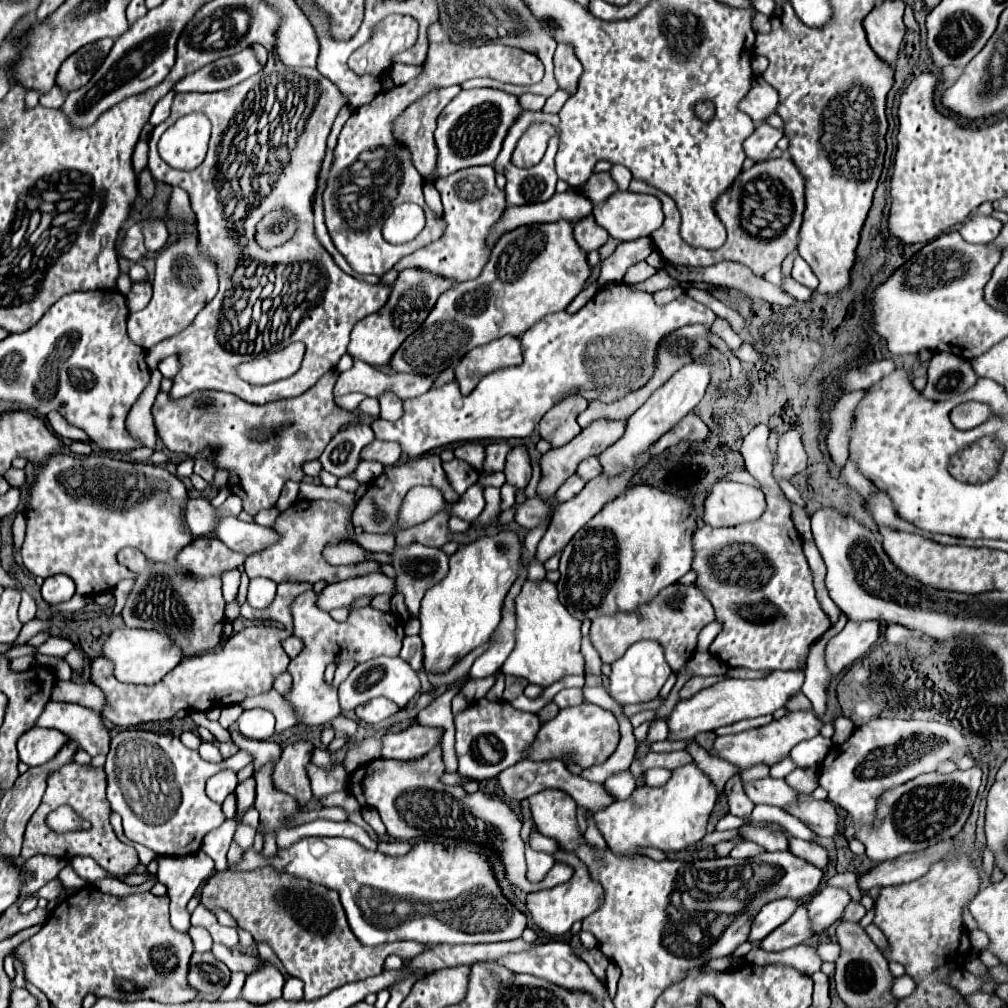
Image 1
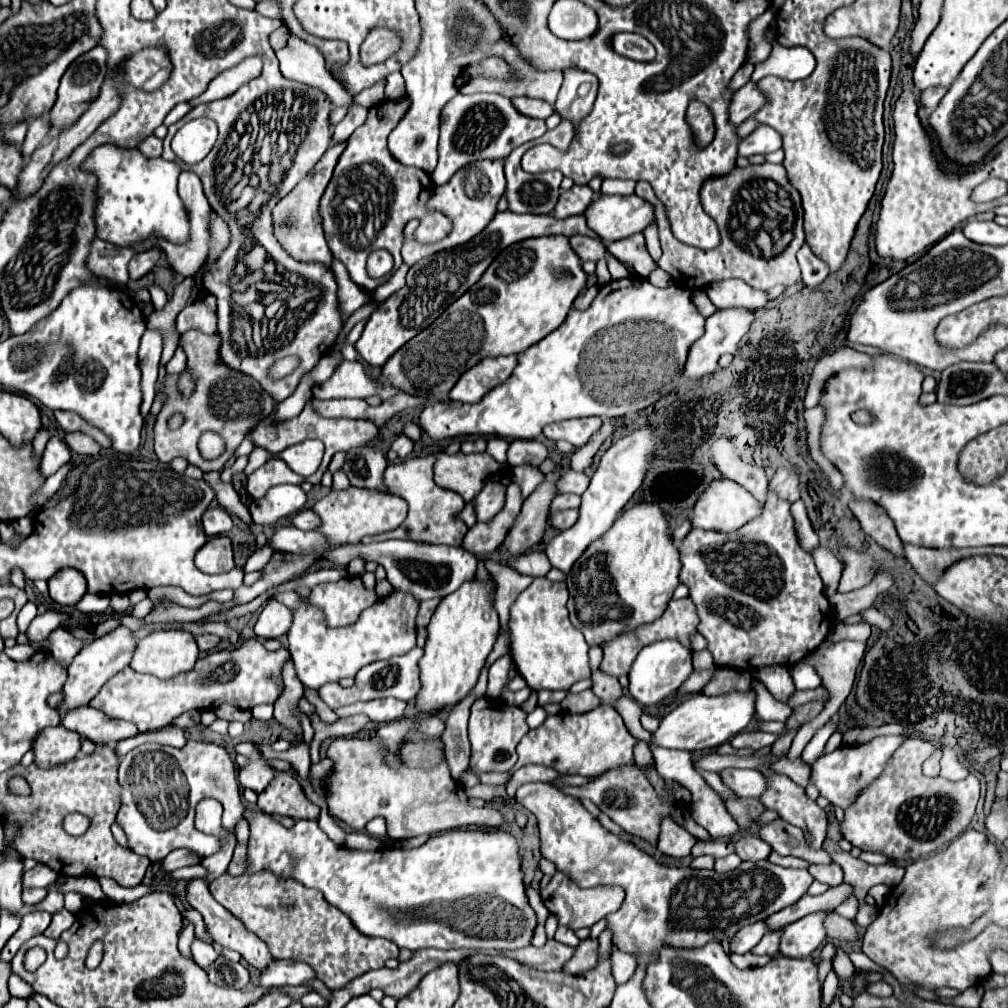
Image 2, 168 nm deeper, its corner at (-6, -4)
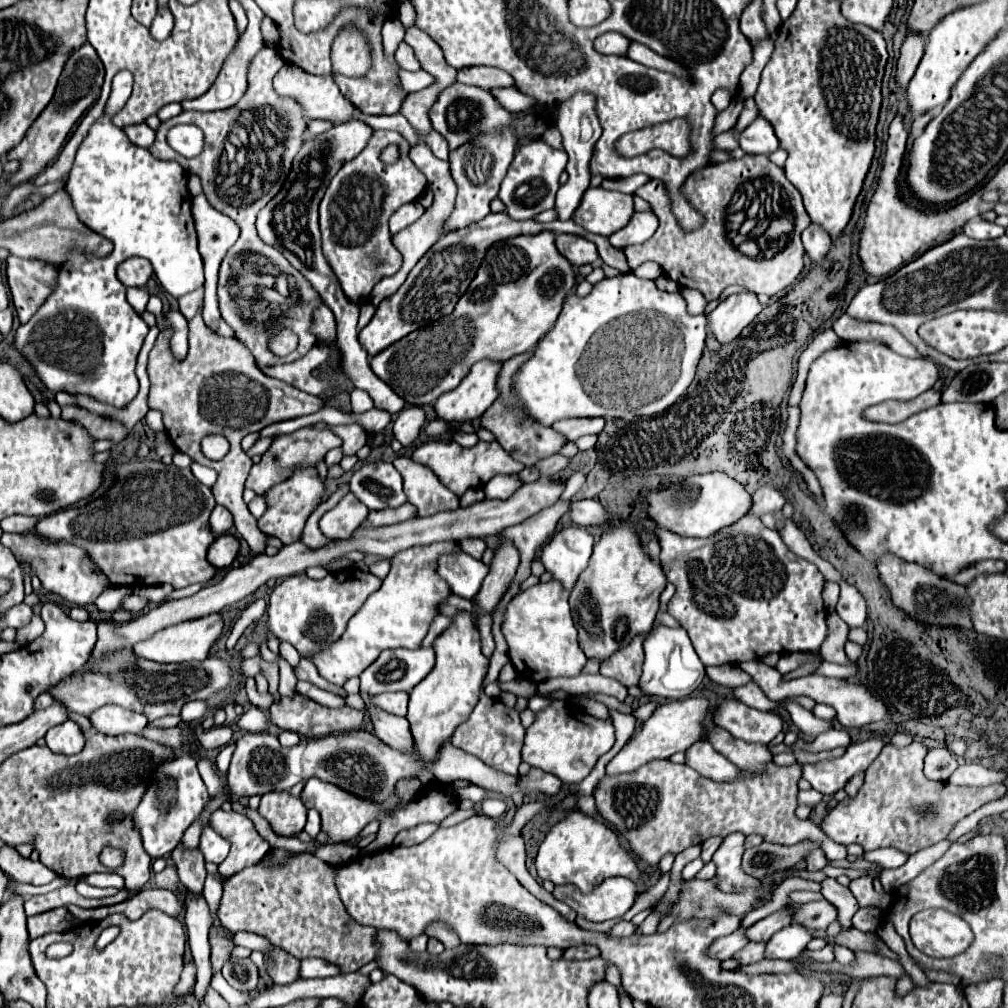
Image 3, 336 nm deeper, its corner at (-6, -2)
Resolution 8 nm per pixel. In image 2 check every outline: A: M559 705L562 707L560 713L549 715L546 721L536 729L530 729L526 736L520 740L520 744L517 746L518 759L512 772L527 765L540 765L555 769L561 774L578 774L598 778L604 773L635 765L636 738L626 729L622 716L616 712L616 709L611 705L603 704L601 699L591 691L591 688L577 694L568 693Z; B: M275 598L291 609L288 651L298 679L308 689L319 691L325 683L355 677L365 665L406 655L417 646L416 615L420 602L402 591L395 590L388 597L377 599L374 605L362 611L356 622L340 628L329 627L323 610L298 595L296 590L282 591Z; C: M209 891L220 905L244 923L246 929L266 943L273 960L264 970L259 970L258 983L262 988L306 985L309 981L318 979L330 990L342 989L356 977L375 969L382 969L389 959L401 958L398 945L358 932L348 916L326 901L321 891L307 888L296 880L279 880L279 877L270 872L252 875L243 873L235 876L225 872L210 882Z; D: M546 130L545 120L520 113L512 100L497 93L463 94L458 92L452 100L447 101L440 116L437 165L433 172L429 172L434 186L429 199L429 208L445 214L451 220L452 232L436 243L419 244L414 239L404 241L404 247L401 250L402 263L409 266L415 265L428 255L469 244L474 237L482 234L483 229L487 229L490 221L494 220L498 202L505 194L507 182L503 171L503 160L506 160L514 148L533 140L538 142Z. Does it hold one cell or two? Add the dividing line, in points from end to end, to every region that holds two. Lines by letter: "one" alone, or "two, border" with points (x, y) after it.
A: two, border (602, 704), (580, 713), (561, 712)
B: one
C: two, border (273, 960), (288, 959), (302, 961), (312, 969), (315, 978)
D: two, border (502, 160), (482, 159), (466, 164), (444, 184), (434, 187)

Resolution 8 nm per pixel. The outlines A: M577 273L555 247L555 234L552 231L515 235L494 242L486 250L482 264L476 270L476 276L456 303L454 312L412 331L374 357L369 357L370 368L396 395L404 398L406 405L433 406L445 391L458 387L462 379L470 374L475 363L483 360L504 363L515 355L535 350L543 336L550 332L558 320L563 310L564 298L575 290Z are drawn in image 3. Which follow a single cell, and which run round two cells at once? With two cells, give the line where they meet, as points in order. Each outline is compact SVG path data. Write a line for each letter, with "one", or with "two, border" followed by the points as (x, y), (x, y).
A: one

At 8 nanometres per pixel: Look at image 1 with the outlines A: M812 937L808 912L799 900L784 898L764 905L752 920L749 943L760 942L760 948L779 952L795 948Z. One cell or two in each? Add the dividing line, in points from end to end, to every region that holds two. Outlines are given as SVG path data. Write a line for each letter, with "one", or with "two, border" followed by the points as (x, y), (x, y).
A: two, border (800, 905), (785, 921), (774, 928), (760, 942)

